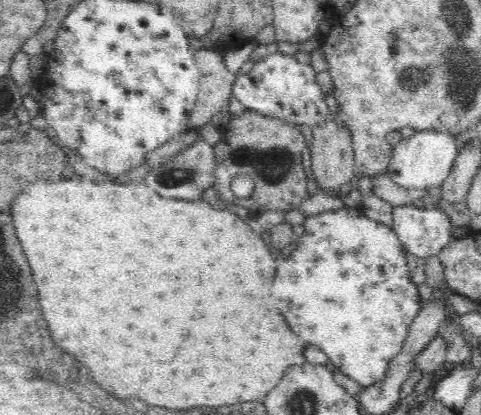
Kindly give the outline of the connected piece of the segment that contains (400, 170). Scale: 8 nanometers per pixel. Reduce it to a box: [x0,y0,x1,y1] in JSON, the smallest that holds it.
[387,130,459,193]

